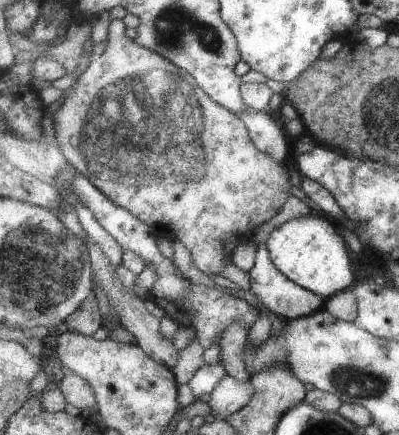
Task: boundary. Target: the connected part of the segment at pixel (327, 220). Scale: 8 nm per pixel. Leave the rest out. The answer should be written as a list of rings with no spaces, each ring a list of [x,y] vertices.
[[[310,212],[279,225],[267,239],[267,247],[277,269],[295,283],[325,299],[351,289],[356,282],[349,247],[336,226],[330,217]]]

